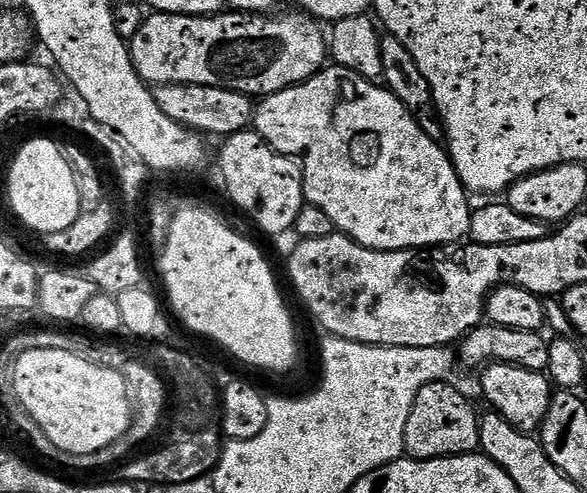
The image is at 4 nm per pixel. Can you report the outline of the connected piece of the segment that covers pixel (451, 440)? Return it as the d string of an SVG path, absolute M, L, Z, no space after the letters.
M441 381L438 383L428 383L418 393L418 397L414 401L414 409L410 409L410 421L406 421L406 433L404 434L404 455L414 459L445 459L447 455L470 455L473 454L480 446L480 421L481 416L476 415L476 411L472 408L472 403L459 391L456 387L451 387L451 382Z

